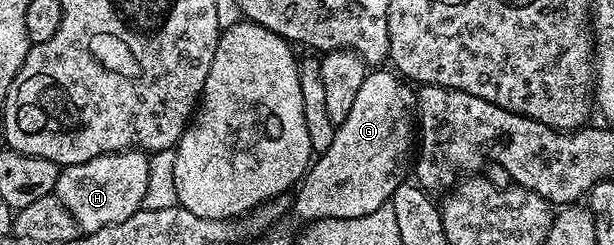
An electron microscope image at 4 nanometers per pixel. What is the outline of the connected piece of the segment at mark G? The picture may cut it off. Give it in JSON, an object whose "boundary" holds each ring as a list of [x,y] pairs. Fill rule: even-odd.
{"boundary":[[[383,68],[370,71],[357,90],[349,115],[345,122],[335,129],[333,143],[310,165],[292,199],[292,213],[303,220],[314,223],[325,218],[359,218],[384,207],[396,192],[397,186],[406,179],[409,156],[413,148],[413,134],[416,135],[415,111],[417,94],[402,77]]]}

